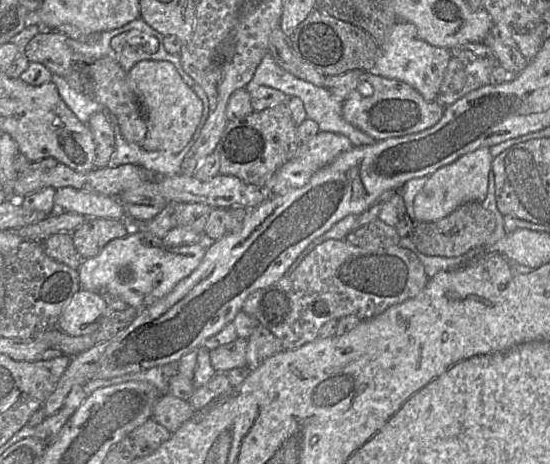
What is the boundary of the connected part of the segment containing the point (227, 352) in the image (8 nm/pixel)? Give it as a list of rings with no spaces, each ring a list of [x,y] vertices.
[[[238,337],[231,343],[210,350],[209,354],[216,373],[227,373],[233,368],[249,366],[248,341],[244,338]]]

